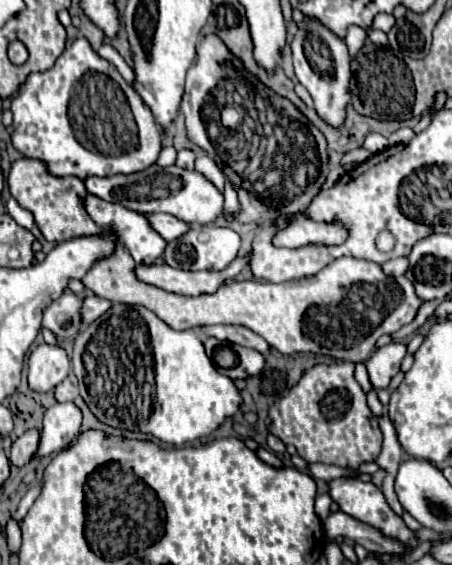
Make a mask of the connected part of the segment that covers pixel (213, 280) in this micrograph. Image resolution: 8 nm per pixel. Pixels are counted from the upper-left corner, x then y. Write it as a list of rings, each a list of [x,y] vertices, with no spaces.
[[[236,258],[224,270],[218,270],[218,272],[210,272],[210,270],[190,272],[190,270],[178,270],[178,268],[172,268],[172,266],[166,266],[166,264],[136,266],[138,278],[142,278],[142,282],[158,286],[166,292],[184,294],[184,296],[212,294],[226,280],[232,280],[242,268],[244,268],[244,260],[240,260],[240,258]]]

